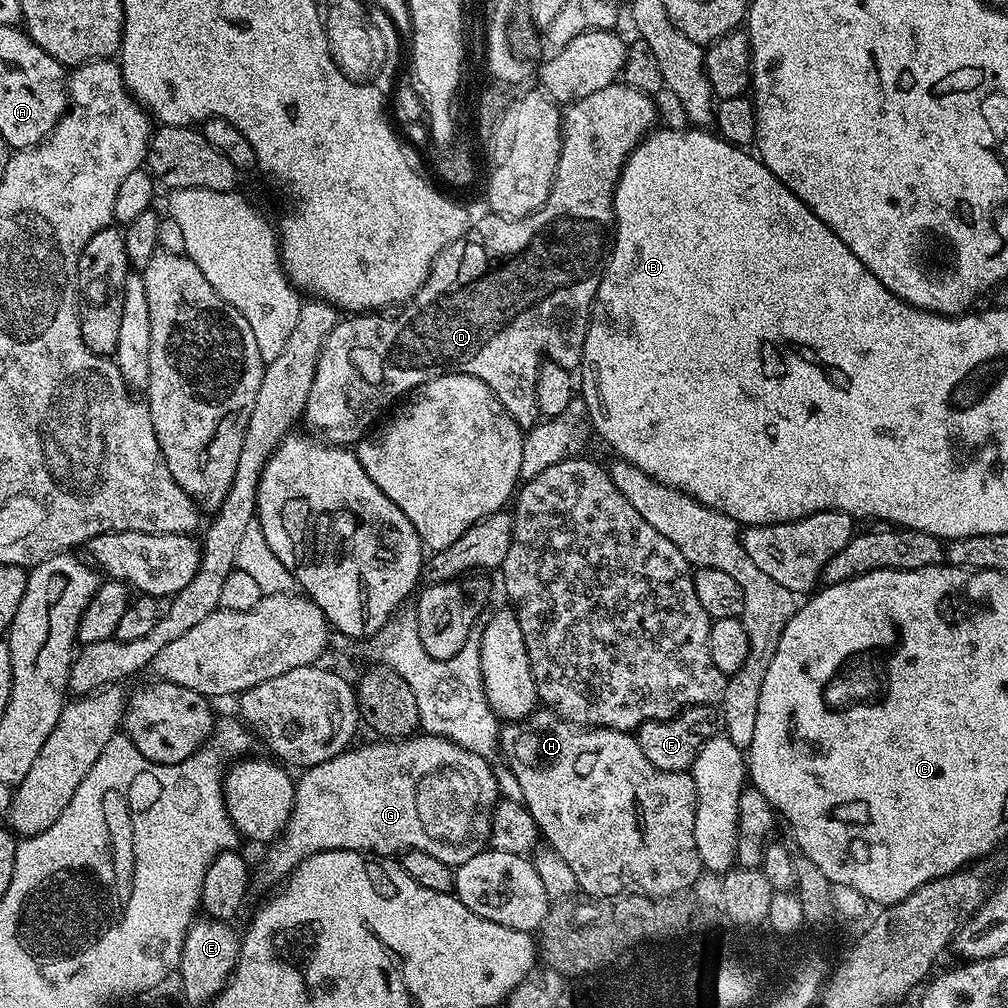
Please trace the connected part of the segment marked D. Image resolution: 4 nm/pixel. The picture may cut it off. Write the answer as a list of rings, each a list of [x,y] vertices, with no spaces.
[[[615,82],[602,87],[602,90],[597,90],[580,100],[569,103],[562,116],[562,139],[556,177],[552,179],[552,189],[546,198],[546,202],[537,212],[531,212],[528,216],[509,218],[487,214],[488,216],[482,217],[477,224],[475,221],[468,231],[462,234],[462,238],[458,238],[446,250],[437,252],[436,260],[432,264],[426,282],[416,291],[415,296],[403,305],[404,313],[401,316],[352,314],[344,318],[348,320],[341,319],[336,323],[334,330],[330,332],[330,338],[324,343],[322,354],[318,360],[318,370],[314,374],[314,386],[310,386],[310,398],[304,403],[303,423],[308,423],[313,428],[311,431],[329,444],[352,446],[363,440],[373,425],[385,415],[384,408],[389,407],[388,409],[391,409],[397,401],[407,397],[412,389],[417,388],[420,384],[425,384],[427,380],[432,380],[435,376],[442,376],[445,372],[461,372],[486,382],[486,386],[490,386],[490,390],[498,398],[498,402],[502,402],[502,406],[508,411],[510,418],[514,418],[514,422],[521,430],[529,430],[535,427],[541,419],[538,410],[538,394],[536,393],[536,375],[542,361],[553,360],[555,364],[565,366],[579,365],[582,342],[588,333],[588,318],[592,316],[591,307],[596,300],[598,286],[602,282],[604,267],[608,265],[610,241],[614,236],[616,183],[620,177],[620,171],[624,169],[624,161],[627,160],[629,154],[640,145],[645,136],[657,127],[656,102],[653,97],[634,90],[628,84]]]

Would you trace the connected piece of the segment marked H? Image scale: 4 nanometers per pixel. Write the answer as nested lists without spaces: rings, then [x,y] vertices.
[[[544,706],[532,713],[519,725],[520,733],[517,734],[515,727],[508,726],[503,729],[502,736],[505,741],[512,740],[512,749],[508,752],[508,760],[512,763],[512,776],[516,779],[516,784],[520,787],[519,795],[522,797],[522,803],[527,808],[529,814],[534,818],[534,822],[540,827],[540,835],[546,841],[547,847],[556,852],[557,861],[561,865],[564,864],[572,871],[572,876],[576,879],[576,884],[581,888],[583,895],[588,898],[611,898],[621,894],[639,894],[641,896],[665,896],[666,894],[674,894],[675,892],[688,892],[691,884],[695,882],[699,876],[702,876],[700,867],[700,859],[698,858],[698,846],[694,846],[694,810],[696,809],[696,791],[694,790],[694,778],[691,771],[687,772],[671,772],[670,770],[658,770],[658,766],[654,766],[654,762],[648,761],[646,754],[642,754],[642,746],[638,746],[635,735],[630,732],[619,732],[618,730],[610,730],[609,728],[582,728],[579,724],[571,724],[568,720],[560,719],[557,712],[551,708]]]

